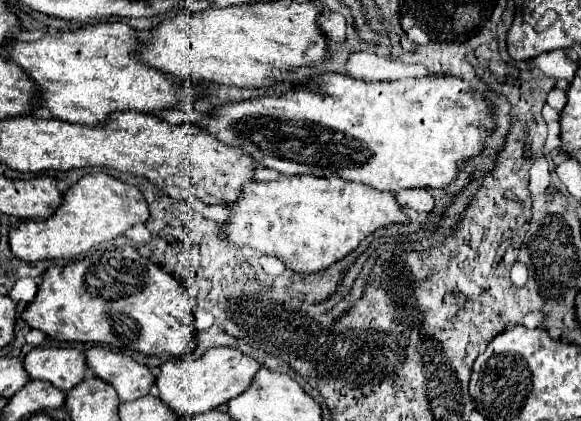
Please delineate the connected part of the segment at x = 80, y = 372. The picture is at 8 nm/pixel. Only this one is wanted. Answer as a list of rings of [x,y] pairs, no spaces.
[[[32,348],[24,358],[32,380],[46,380],[68,392],[86,378],[86,356],[76,348]]]

